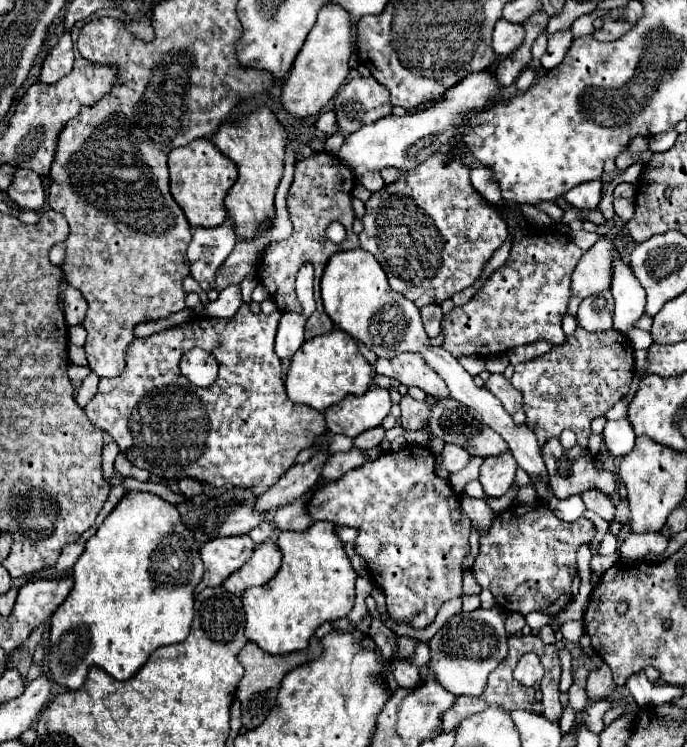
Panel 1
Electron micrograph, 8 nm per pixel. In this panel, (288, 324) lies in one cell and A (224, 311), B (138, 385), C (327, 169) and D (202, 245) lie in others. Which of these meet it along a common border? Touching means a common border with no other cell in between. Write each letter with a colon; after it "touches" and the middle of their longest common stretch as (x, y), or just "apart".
A: apart
B: touches (275, 336)
C: touches (303, 330)
D: apart

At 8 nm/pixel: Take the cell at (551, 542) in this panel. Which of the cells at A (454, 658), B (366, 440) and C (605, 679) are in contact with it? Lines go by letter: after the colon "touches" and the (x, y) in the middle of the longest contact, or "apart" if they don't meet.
A: touches (501, 609)
B: apart
C: apart

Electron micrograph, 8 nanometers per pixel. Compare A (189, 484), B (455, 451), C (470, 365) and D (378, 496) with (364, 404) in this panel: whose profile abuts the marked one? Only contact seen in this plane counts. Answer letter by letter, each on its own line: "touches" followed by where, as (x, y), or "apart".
A: apart
B: apart
C: apart
D: apart

